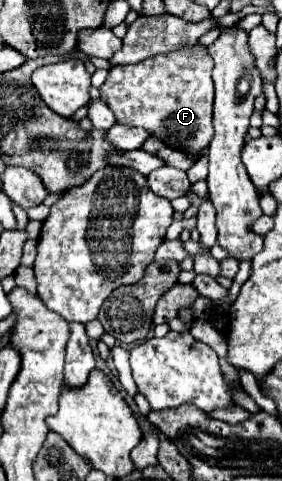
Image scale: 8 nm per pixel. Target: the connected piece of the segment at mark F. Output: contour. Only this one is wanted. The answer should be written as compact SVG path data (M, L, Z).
M184 46L176 52L160 54L156 58L138 62L138 64L124 64L114 66L100 88L110 110L116 114L118 124L126 126L142 126L146 128L154 138L162 140L168 146L200 154L208 148L208 142L212 140L212 100L214 100L214 86L212 86L212 58L208 56L206 48L196 46Z

